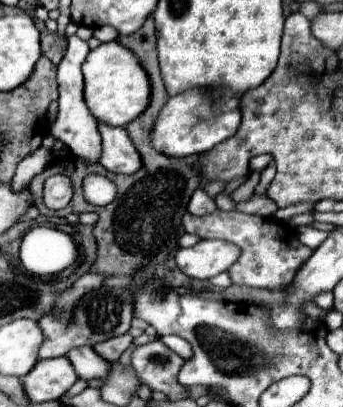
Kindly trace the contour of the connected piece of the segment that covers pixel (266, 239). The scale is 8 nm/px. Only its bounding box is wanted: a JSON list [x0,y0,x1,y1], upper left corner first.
[184,211,314,289]

